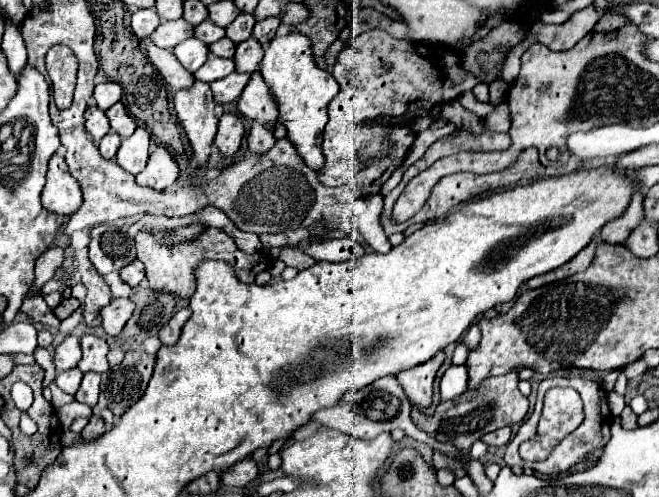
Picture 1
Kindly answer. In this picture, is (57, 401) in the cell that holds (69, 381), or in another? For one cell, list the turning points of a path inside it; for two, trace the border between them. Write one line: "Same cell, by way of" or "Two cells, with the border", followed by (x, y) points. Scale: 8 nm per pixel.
Two cells, with the border (55, 380), (55, 384), (57, 384), (57, 386), (61, 388), (61, 390), (63, 390), (67, 394), (75, 395)

